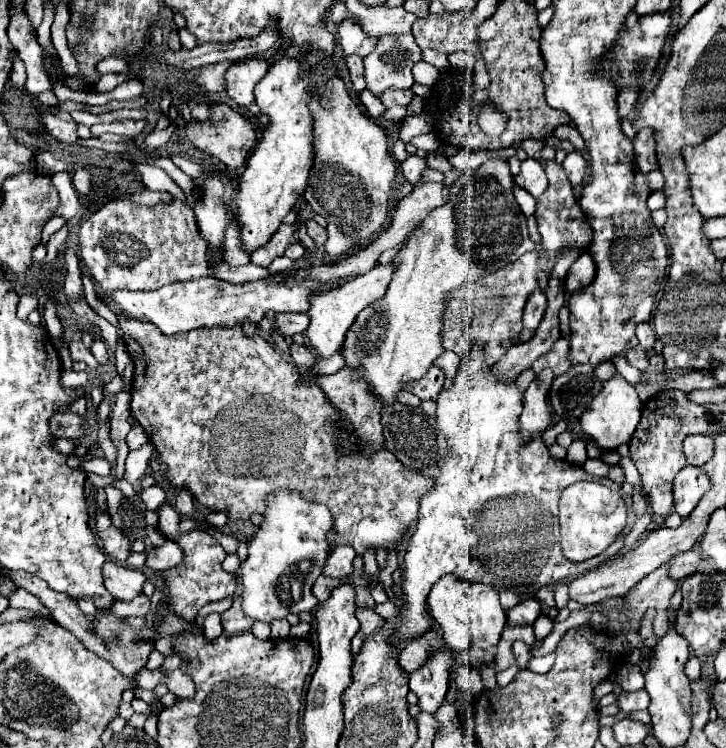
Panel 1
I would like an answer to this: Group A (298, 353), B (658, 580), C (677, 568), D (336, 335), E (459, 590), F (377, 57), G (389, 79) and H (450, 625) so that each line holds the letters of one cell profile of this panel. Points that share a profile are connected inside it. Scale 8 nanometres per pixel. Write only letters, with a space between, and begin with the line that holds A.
A
B
C
D
E H
F G

